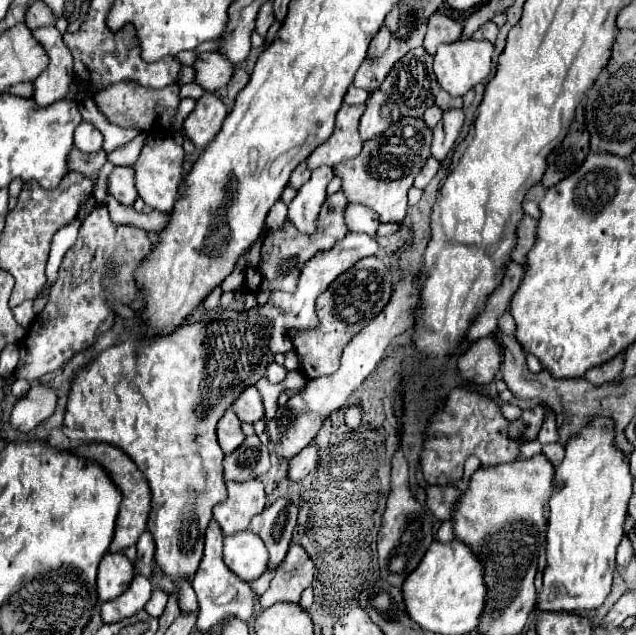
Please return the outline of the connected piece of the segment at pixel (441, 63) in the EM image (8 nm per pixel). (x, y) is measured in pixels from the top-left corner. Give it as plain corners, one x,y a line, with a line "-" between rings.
457,40
451,44
441,44
437,48
435,58
435,76
439,86
449,92
451,96
463,96
467,94
475,84
483,82
489,76
491,70
491,54
493,54
493,44
487,40

